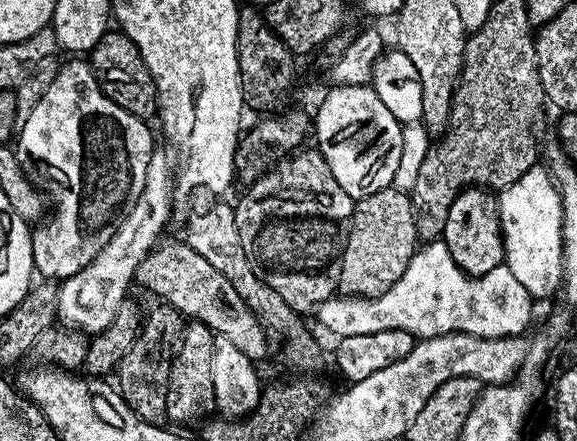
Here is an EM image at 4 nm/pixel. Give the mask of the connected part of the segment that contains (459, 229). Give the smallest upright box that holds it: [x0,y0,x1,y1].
[440,187,506,276]

